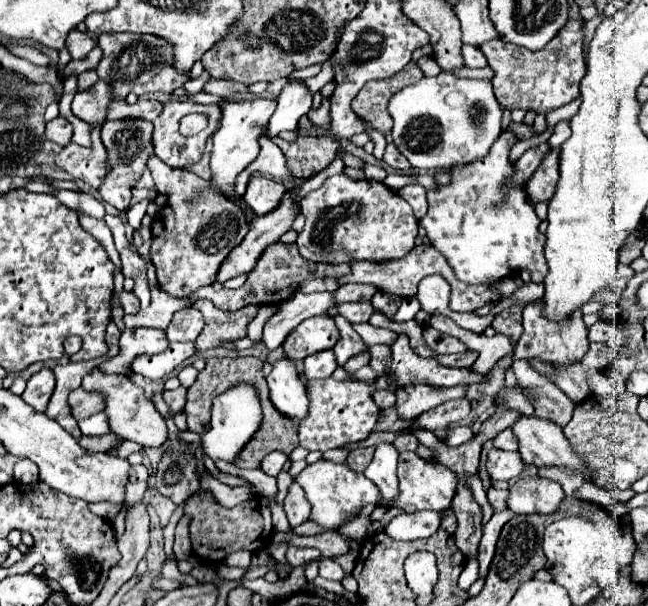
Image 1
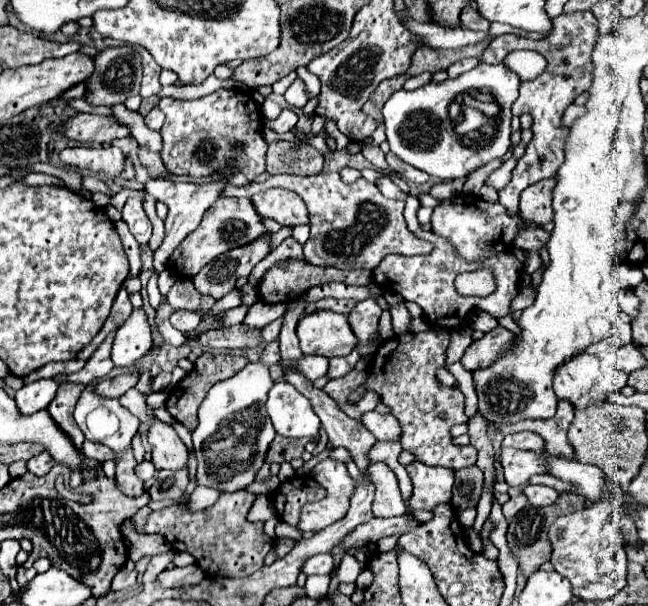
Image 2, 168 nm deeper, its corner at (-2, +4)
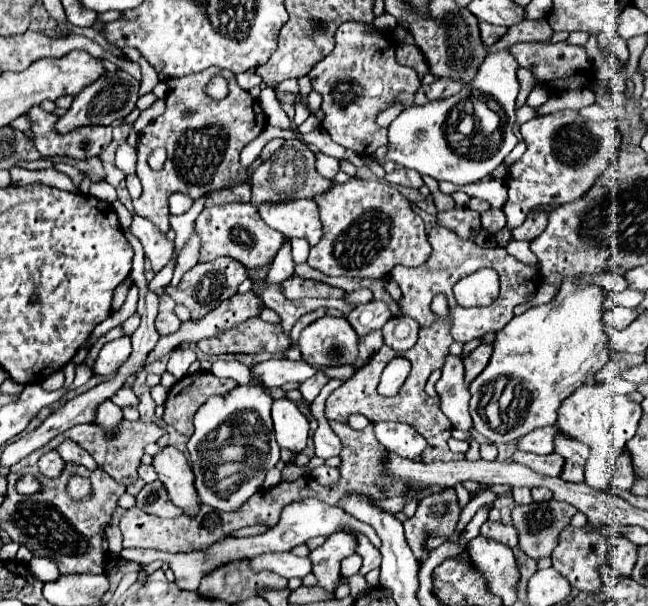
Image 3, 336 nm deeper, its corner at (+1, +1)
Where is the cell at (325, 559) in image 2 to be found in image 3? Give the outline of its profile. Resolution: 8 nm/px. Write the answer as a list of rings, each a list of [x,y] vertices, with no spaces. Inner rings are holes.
[[[264,552],[250,560],[252,572],[270,570],[284,578],[304,578],[310,572],[310,560],[298,558],[292,552]]]

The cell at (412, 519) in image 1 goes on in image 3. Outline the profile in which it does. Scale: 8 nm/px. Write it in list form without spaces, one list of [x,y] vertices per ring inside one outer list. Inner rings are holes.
[[[334,532],[322,546],[310,550],[308,558],[312,562],[312,574],[318,578],[322,588],[336,588],[340,578],[340,562],[350,554],[354,554],[354,536],[346,532]]]

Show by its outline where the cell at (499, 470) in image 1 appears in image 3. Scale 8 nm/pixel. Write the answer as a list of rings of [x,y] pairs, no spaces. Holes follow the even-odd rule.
[[[516,452],[514,460],[532,468],[534,472],[540,472],[546,476],[560,476],[562,468],[564,468],[564,458],[556,452],[552,452],[548,456],[538,456],[532,452]]]

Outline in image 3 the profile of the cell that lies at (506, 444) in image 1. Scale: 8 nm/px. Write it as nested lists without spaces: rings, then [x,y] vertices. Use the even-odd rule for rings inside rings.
[[[544,426],[544,428],[532,430],[524,438],[520,438],[518,448],[526,452],[534,452],[534,454],[552,454],[556,434],[558,434],[556,426]]]

